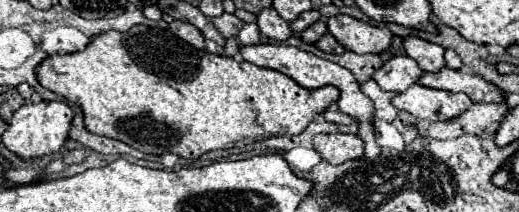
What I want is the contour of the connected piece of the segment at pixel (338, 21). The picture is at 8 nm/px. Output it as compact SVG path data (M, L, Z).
M333 16L327 20L327 30L335 36L335 40L351 52L357 54L381 54L389 48L393 34L385 26L371 26L363 20L355 20L351 16Z

